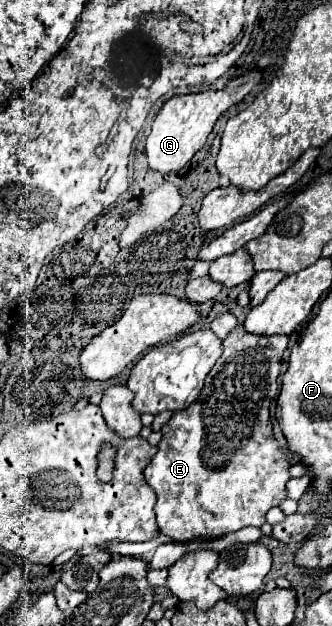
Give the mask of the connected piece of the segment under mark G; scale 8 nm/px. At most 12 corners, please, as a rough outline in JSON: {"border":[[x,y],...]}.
{"border":[[260,71],[224,89],[172,97],[146,137],[148,165],[182,169],[216,119],[260,81]]}

